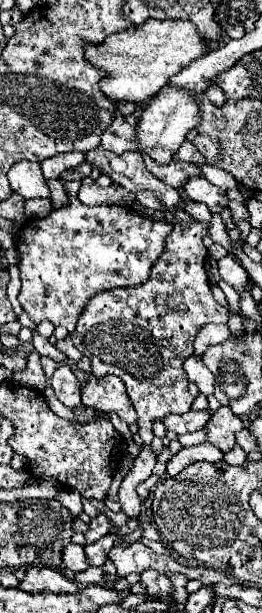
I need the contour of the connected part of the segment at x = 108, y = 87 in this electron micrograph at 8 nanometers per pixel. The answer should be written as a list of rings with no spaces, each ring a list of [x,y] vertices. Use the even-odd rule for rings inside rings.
[[[147,20],[143,26],[137,26],[135,32],[113,34],[99,46],[87,46],[85,56],[91,60],[91,64],[97,64],[105,72],[109,72],[109,76],[99,82],[101,90],[105,92],[105,96],[109,100],[113,100],[113,102],[127,100],[127,102],[141,104],[141,102],[153,98],[161,88],[165,88],[169,84],[171,76],[181,72],[193,60],[201,58],[207,50],[211,50],[211,46],[203,40],[203,36],[199,34],[199,30],[193,22],[189,22],[189,20]]]

